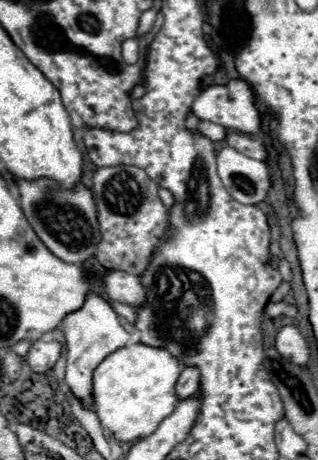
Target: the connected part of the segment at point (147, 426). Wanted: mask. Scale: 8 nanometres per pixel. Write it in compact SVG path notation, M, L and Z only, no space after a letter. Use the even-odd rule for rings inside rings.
M144 343L124 345L108 355L94 371L94 411L102 427L110 429L120 441L138 441L156 431L156 427L174 411L178 395L174 391L182 365L162 347Z

